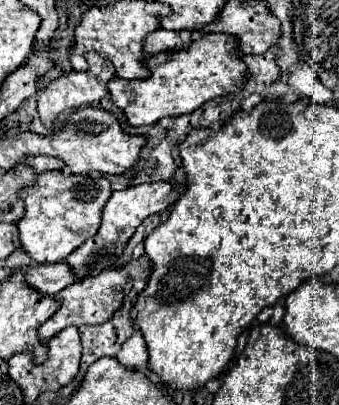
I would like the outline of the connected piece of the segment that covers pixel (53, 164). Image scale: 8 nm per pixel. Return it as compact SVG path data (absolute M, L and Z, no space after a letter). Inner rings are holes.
M36 156L34 160L30 158L30 160L28 160L28 166L30 166L36 174L40 174L40 172L48 172L48 170L62 170L62 168L64 168L62 160L58 160L58 158L50 158L50 156Z

